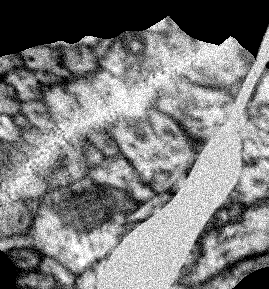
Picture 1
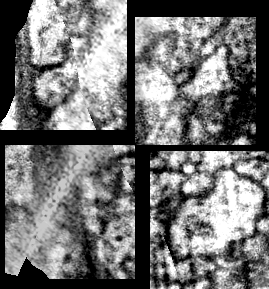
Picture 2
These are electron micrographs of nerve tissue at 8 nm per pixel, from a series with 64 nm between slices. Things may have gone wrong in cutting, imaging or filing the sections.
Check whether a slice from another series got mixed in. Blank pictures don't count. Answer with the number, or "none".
none

